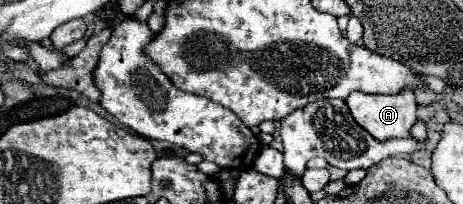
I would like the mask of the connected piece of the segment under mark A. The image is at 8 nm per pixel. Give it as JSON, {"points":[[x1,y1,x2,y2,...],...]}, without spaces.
{"points":[[353,91,345,99,353,119,371,133,377,141,397,139,397,137,411,137,411,127,417,121,417,101,413,91,403,91,401,95,365,95,361,91]]}

